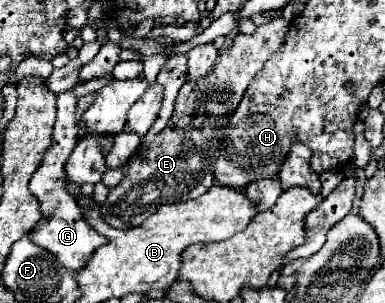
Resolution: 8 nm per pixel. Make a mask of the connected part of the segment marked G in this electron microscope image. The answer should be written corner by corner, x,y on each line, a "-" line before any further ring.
64,91
58,95
58,117
56,117
56,125
54,125
54,133
52,133
52,143
48,147
48,151
44,153
44,161
42,165
36,169
36,173
30,179
30,191
32,195
38,199
40,203
40,211
44,221
40,221
36,225
36,229
32,229
28,233
28,239
32,239
34,245
52,251
52,255
56,255
56,259
68,267
68,269
80,269
84,267
84,263
90,259
90,255
106,241
106,237
102,237
100,233
96,233
92,227
88,227
88,223
84,223
84,215
76,203
74,197
70,197
64,189
64,163
68,161
68,155
72,153
72,149
78,143
78,125
76,125
76,97
72,95
72,91

